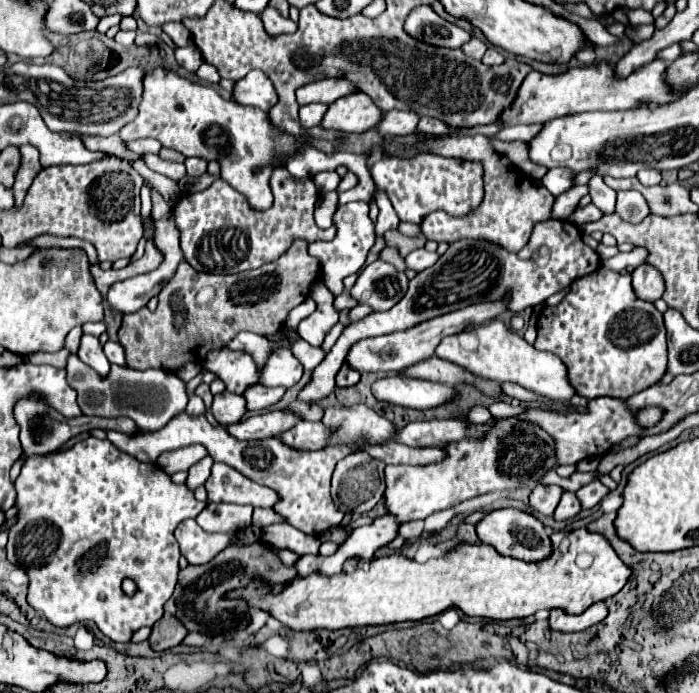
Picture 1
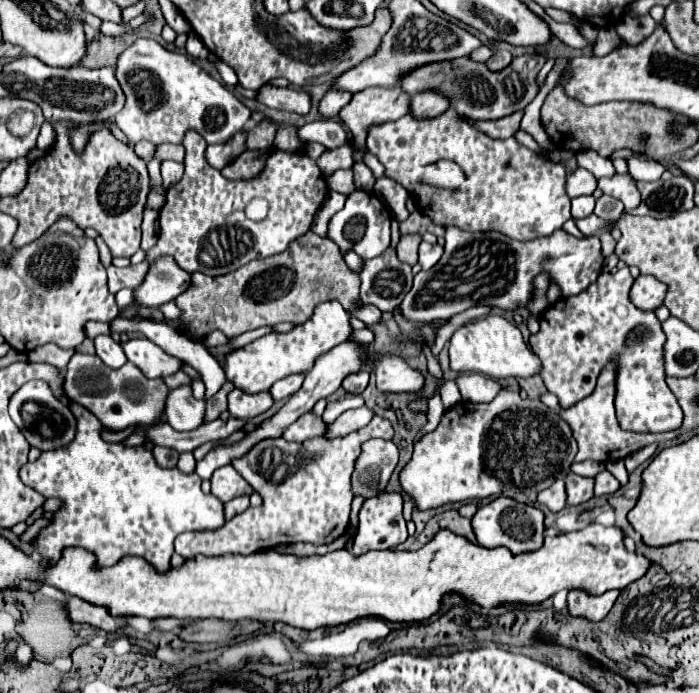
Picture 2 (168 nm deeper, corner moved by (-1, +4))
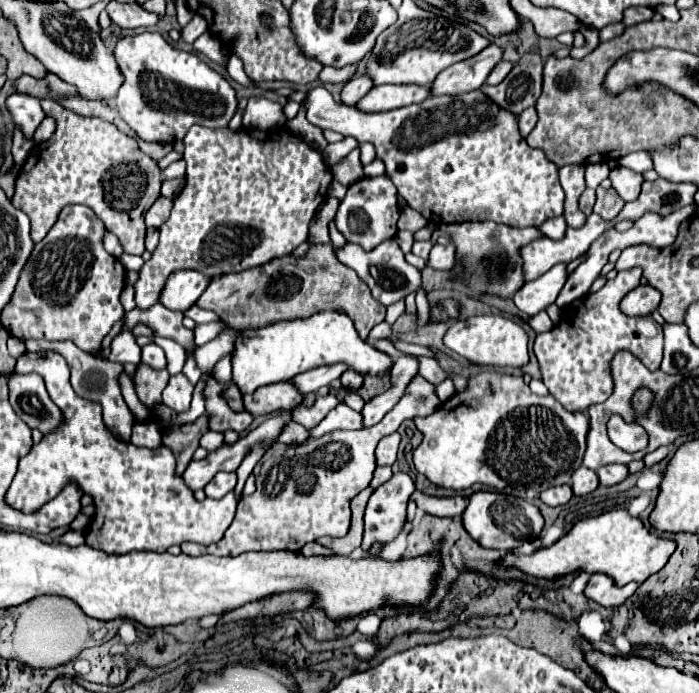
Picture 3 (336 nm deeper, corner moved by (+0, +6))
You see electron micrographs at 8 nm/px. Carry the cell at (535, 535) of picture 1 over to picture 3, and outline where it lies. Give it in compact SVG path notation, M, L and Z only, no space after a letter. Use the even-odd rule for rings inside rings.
M475 492L467 500L467 508L461 514L463 528L469 532L473 540L477 540L483 548L495 548L495 550L509 550L515 546L521 546L527 540L539 538L543 530L543 516L537 506L525 502L523 498L503 494L503 492Z

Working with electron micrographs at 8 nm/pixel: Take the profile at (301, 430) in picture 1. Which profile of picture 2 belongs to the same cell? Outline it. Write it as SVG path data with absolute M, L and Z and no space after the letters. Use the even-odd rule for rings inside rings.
M366 406L358 408L358 410L346 410L342 412L334 422L326 424L326 432L324 438L338 438L338 436L346 436L362 426L366 426L372 420L374 412L370 412Z

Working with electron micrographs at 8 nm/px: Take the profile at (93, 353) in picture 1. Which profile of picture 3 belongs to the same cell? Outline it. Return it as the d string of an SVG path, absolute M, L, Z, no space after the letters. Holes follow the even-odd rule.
M127 328L123 330L111 344L111 354L109 354L111 362L131 362L131 364L139 364L141 362L141 346L135 342L133 332Z

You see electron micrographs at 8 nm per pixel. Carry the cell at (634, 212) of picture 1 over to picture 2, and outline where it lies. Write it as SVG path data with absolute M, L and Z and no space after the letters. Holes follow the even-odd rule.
M616 174L612 178L600 178L598 190L602 190L602 194L610 194L610 196L618 198L624 204L626 212L632 212L640 204L640 194L638 194L630 174Z

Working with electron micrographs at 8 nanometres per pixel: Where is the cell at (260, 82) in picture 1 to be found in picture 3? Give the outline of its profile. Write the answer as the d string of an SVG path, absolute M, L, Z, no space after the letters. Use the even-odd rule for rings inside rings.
M317 86L307 94L307 120L319 128L329 128L343 136L351 136L357 142L371 142L387 166L387 174L395 180L399 194L407 206L421 212L429 222L453 224L473 220L493 220L497 224L509 224L515 228L539 226L549 218L563 214L563 188L555 164L551 164L543 152L529 148L519 132L517 114L495 104L481 90L457 94L457 96L429 96L421 104L389 112L361 112L357 106L335 102L333 96Z

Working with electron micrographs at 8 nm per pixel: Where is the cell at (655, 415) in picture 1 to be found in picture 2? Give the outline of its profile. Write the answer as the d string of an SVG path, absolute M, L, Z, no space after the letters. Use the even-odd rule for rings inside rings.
M628 268L616 272L602 272L596 282L576 296L560 298L540 314L540 330L530 336L530 348L542 360L542 380L548 392L556 394L562 408L576 404L580 398L592 394L598 374L608 366L616 366L616 410L618 422L632 432L666 432L682 424L682 410L670 392L664 376L664 342L666 334L662 322L654 312L640 310L630 300L630 286L634 278Z

